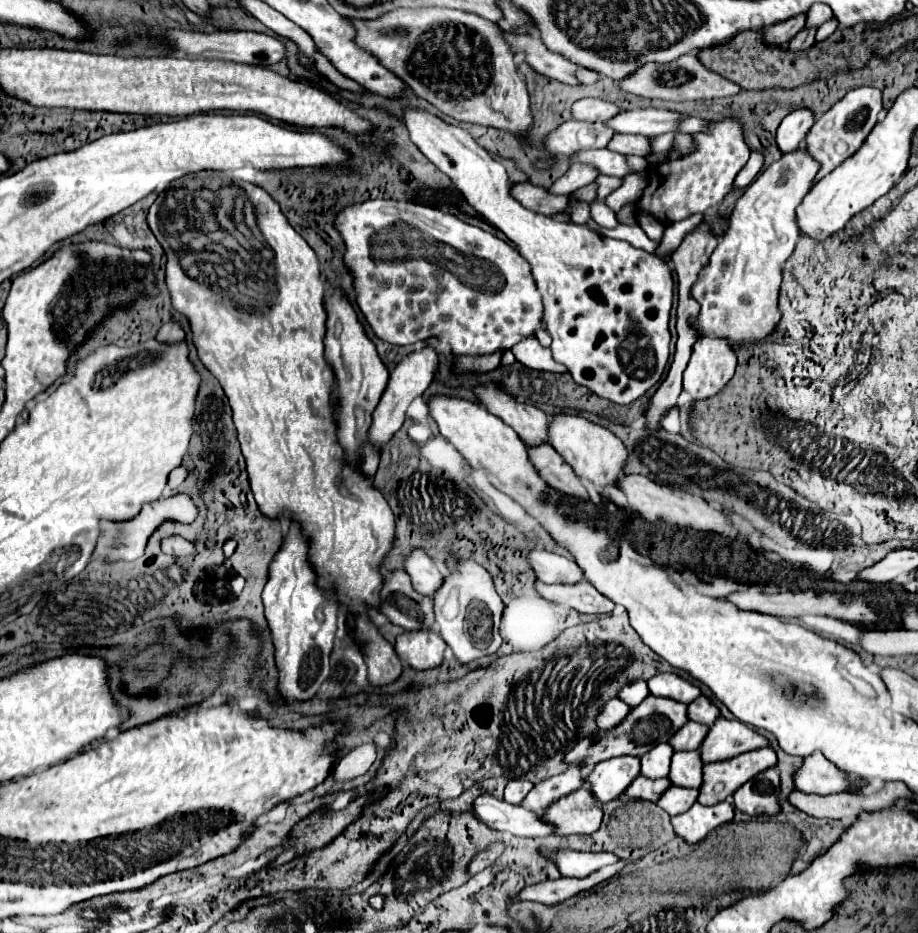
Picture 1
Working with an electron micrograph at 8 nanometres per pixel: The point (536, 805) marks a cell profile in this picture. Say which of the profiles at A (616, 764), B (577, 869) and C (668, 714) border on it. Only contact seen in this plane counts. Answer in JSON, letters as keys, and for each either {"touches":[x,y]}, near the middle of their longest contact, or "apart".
{"A":{"touches":[586,777]},"B":"apart","C":{"touches":[581,765]}}

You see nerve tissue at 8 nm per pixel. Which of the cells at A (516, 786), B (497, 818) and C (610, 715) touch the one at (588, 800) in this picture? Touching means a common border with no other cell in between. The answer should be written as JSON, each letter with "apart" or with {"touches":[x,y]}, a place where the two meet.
{"A":"apart","B":{"touches":[550,822]},"C":"apart"}

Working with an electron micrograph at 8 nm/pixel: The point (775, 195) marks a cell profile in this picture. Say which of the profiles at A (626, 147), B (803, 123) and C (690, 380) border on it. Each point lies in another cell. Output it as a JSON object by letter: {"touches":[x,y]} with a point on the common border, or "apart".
{"A":"apart","B":{"touches":[793,150]},"C":{"touches":[720,336]}}

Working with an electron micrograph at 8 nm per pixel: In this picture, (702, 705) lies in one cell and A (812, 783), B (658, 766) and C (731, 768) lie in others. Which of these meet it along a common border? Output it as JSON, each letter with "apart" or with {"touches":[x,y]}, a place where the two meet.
{"A":"apart","B":"apart","C":"apart"}

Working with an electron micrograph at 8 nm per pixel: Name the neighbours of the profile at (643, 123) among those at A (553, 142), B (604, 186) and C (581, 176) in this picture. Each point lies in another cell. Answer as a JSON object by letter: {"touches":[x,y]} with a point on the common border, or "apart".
{"A":{"touches":[608,127]},"B":"apart","C":"apart"}

